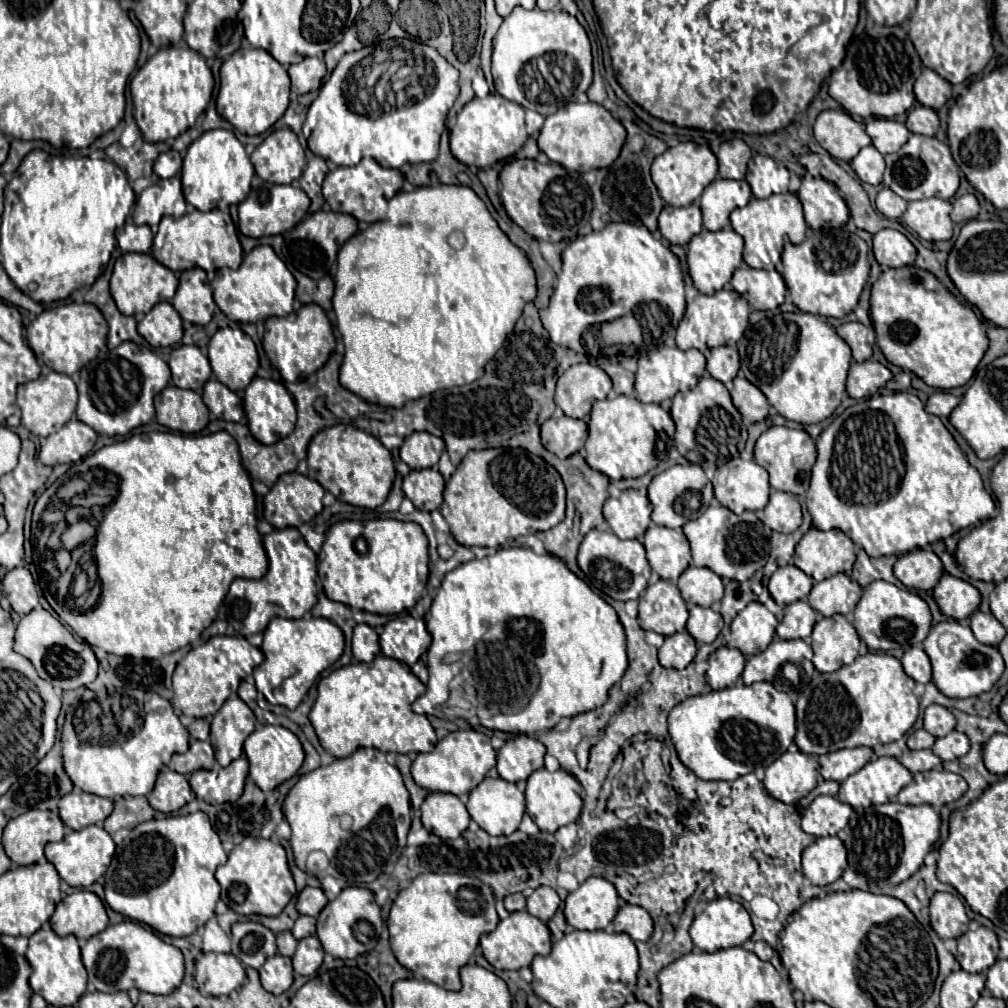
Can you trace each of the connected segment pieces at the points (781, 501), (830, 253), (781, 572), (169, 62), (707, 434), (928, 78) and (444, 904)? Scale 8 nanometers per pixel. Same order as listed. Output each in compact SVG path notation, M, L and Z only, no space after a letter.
M771 492L771 500L765 506L765 526L775 532L791 534L801 526L801 506L799 500L787 492Z
M831 230L831 236L813 234L803 244L787 244L783 250L783 278L791 292L793 304L801 312L819 314L825 318L843 318L855 310L861 290L867 282L870 264L867 262L867 244L857 236L841 230Z
M781 566L769 580L769 592L779 606L787 606L795 600L805 600L811 592L813 580L795 566Z
M161 48L155 56L147 60L145 66L133 76L129 90L135 106L135 120L147 142L163 142L167 138L177 138L191 126L205 110L213 92L213 74L205 58L191 48Z
M703 376L695 388L689 392L679 392L673 398L671 418L677 426L675 446L677 450L693 464L699 464L703 470L717 470L727 458L739 456L737 442L741 436L741 414L731 404L731 396L719 380Z
M925 68L923 74L915 82L915 96L917 96L919 104L939 110L951 98L951 84L947 80L943 80L937 72Z
M457 872L419 874L409 888L399 892L387 919L391 950L399 964L451 992L459 992L459 972L479 946L481 934L493 932L497 924L493 890Z

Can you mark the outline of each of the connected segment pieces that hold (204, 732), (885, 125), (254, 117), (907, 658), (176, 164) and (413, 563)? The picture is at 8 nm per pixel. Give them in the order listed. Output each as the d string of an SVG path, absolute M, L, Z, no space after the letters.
M207 718L193 720L193 724L189 726L189 734L197 740L209 740L209 720Z
M875 118L867 122L867 134L873 140L873 146L881 154L891 154L897 152L909 138L909 130L905 124L895 122L895 120L885 120L885 118Z
M237 50L220 68L217 112L241 134L267 132L287 110L290 103L290 78L287 70L265 50Z
M919 646L909 648L903 654L901 664L905 668L905 674L911 676L915 682L921 682L921 684L931 682L931 662L929 662L929 656L925 654L923 648L919 648Z
M169 150L169 152L163 152L159 154L159 158L155 160L155 168L153 172L159 176L159 178L173 178L179 174L181 170L181 154L175 152L175 150Z
M379 518L379 520L367 520L367 522L347 520L331 526L331 530L327 532L319 552L317 572L329 600L335 600L365 612L389 616L389 614L411 610L417 604L427 584L427 574L429 574L427 562L429 562L427 536L419 524L401 522L393 518L383 518L383 520Z

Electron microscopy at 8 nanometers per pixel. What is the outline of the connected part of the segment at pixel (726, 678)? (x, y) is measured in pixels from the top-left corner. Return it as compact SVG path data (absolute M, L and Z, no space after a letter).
M721 646L709 656L709 668L707 668L707 684L713 690L731 688L737 684L745 668L745 656L737 648Z

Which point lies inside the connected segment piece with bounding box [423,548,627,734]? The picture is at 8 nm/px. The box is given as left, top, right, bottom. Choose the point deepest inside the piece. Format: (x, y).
(577, 642)

